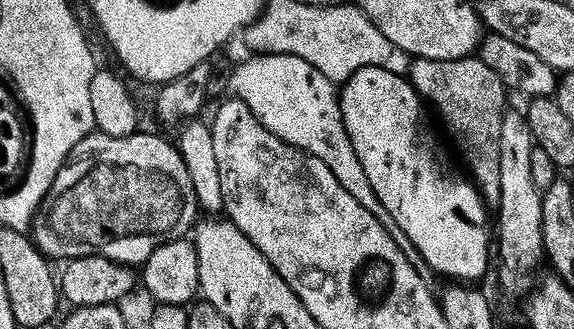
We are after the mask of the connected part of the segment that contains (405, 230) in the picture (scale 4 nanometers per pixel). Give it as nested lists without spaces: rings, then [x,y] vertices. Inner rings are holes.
[[[369,65],[341,82],[338,102],[352,151],[356,151],[356,159],[360,159],[364,175],[368,175],[368,183],[372,183],[376,199],[380,199],[382,213],[394,220],[393,228],[410,240],[409,248],[414,248],[426,260],[428,268],[458,283],[477,282],[474,280],[485,271],[486,260],[492,257],[492,229],[486,226],[488,205],[473,181],[465,176],[457,177],[442,162],[438,145],[422,118],[424,101],[415,87],[403,74]]]

